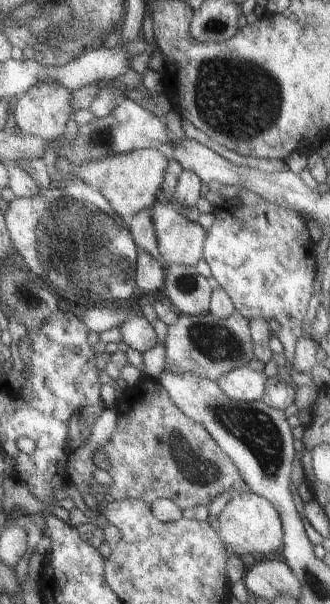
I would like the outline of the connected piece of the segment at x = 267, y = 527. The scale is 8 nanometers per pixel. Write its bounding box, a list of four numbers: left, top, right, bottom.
[216,491,286,583]

